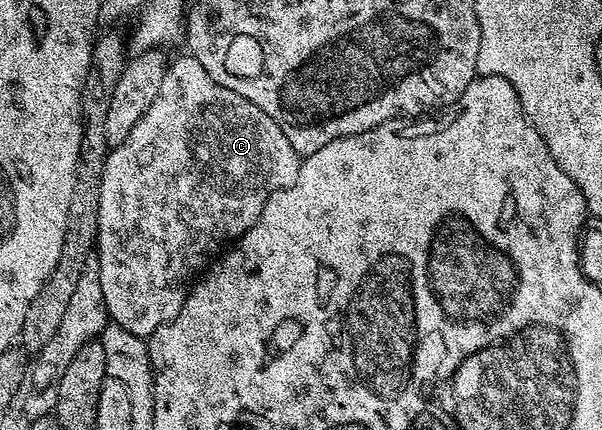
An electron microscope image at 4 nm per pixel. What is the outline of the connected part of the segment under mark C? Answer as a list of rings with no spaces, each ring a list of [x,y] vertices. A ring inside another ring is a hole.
[[[184,55],[176,61],[174,58],[167,66],[165,79],[161,79],[161,91],[157,99],[153,99],[153,107],[149,107],[149,111],[141,115],[137,127],[129,131],[125,143],[114,146],[107,155],[97,207],[97,235],[94,252],[99,259],[101,295],[105,299],[108,318],[122,327],[126,333],[132,333],[144,339],[150,337],[153,331],[157,331],[157,327],[173,320],[177,311],[181,311],[193,282],[200,276],[201,271],[212,264],[216,254],[228,243],[238,241],[241,235],[245,235],[245,231],[249,231],[249,227],[253,227],[253,223],[257,223],[269,195],[294,183],[297,179],[300,160],[299,153],[293,151],[293,147],[289,147],[289,139],[285,139],[285,131],[281,131],[281,127],[277,127],[277,123],[273,123],[273,119],[269,119],[269,115],[265,115],[265,111],[261,111],[257,103],[249,103],[249,99],[237,95],[237,91],[229,91],[229,87],[221,87],[221,83],[213,83],[209,71],[205,71],[205,67],[201,67],[201,63],[197,63],[195,57]]]

